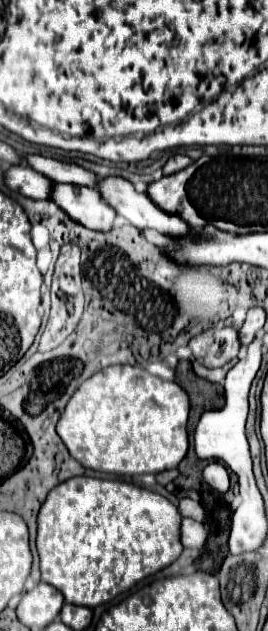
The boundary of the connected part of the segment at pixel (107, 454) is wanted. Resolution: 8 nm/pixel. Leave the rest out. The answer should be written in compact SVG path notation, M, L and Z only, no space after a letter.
M114 365L92 375L76 389L58 421L58 433L72 457L86 469L128 477L142 473L162 473L176 469L188 453L188 413L190 401L178 383L154 377L142 367Z

